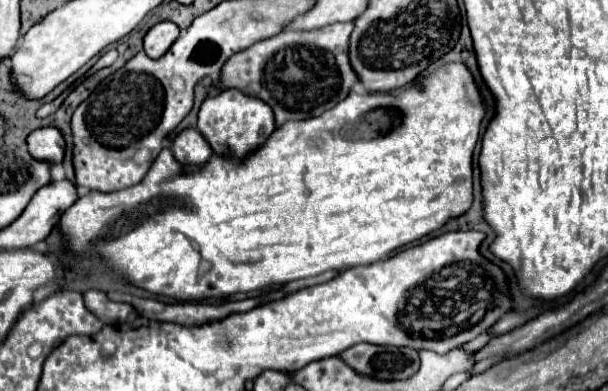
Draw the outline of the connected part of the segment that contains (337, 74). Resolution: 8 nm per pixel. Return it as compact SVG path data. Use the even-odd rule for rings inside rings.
M334 23L324 29L316 29L316 31L286 31L280 35L274 35L272 39L254 43L252 47L232 55L222 67L224 89L236 87L246 95L254 95L266 101L274 109L276 125L282 125L288 119L316 117L332 109L336 103L340 103L350 93L352 85L358 83L358 75L356 71L352 71L352 65L348 59L352 27L354 23Z

